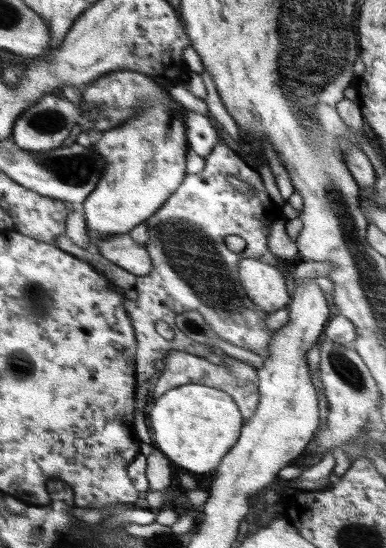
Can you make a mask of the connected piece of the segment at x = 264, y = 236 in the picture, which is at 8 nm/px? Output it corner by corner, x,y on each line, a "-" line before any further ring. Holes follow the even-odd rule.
219,136
218,143
212,148
212,151
204,157
204,169
200,173
187,173
182,180
179,188
167,199
167,202
148,218
148,229
150,229
150,238
144,247
149,253
152,269
145,276
139,276
137,283
133,285
138,298
134,301
126,299
123,306
129,315
129,322
134,328
136,338
135,371
136,385
147,383
154,375
157,375
158,369
154,363
166,357
169,351
181,351
195,356
208,355
209,352
221,353
215,345
208,343
198,343
186,337
175,324
175,317
179,313
194,310
203,315
204,321
210,324
210,327
222,338
242,349
257,353
266,357
269,352
269,343
274,331
270,331
265,324
265,319
270,315
267,311
254,305
244,291
240,278
238,263
242,259
261,259
264,263
278,266
283,269
290,267
288,261
284,261
272,254
267,246
268,234
270,228
278,219
287,219
283,217
282,207
272,202
266,188
260,178
258,169
253,168
245,162
239,155
238,150
223,141
-
228,175
239,177
242,181
250,183
254,187
254,193
245,194
236,190
228,182
-
228,235
240,235
246,241
246,247
239,253
232,252
226,248
224,238
-
156,321
166,321
174,331
174,338
166,340
160,336
154,328

